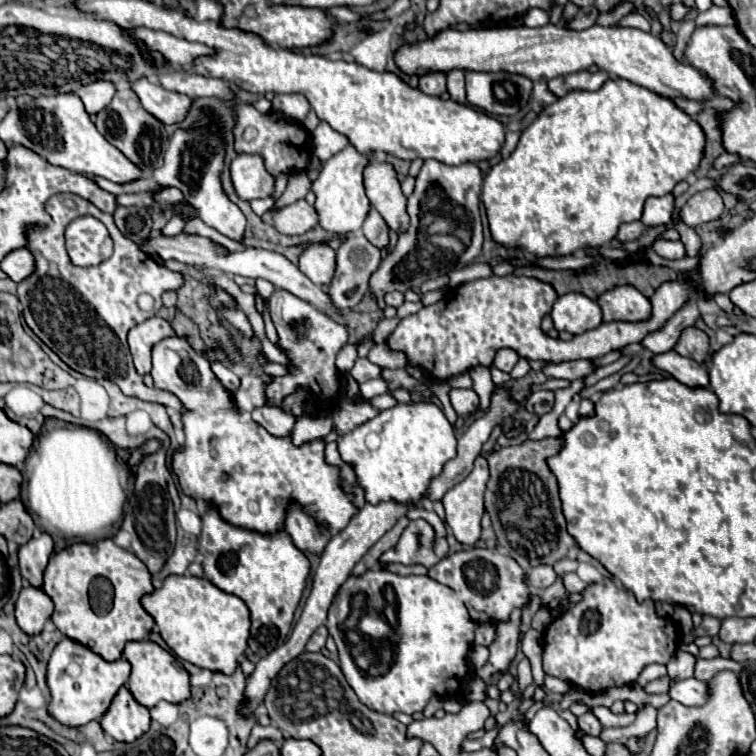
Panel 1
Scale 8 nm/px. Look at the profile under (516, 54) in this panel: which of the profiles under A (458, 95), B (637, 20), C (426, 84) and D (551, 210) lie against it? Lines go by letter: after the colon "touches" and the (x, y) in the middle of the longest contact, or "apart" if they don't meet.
A: touches (456, 67)
B: touches (633, 27)
C: touches (433, 71)
D: touches (642, 86)

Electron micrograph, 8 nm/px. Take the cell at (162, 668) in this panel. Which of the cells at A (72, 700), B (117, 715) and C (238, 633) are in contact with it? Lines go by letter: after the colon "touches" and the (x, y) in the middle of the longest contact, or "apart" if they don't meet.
A: touches (130, 667)
B: touches (135, 699)
C: touches (176, 657)

